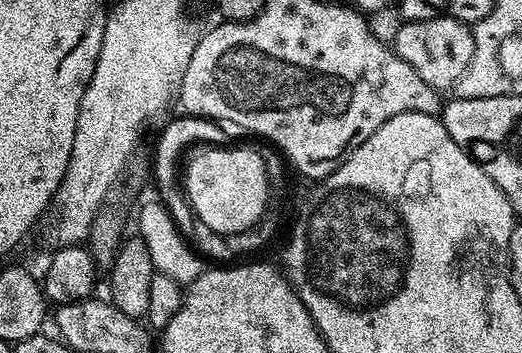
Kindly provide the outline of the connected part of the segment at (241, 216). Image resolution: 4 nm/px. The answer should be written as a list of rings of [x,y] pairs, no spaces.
[[[206,147],[190,161],[184,190],[198,220],[223,235],[255,228],[265,215],[272,197],[272,186],[262,154],[254,149]]]

